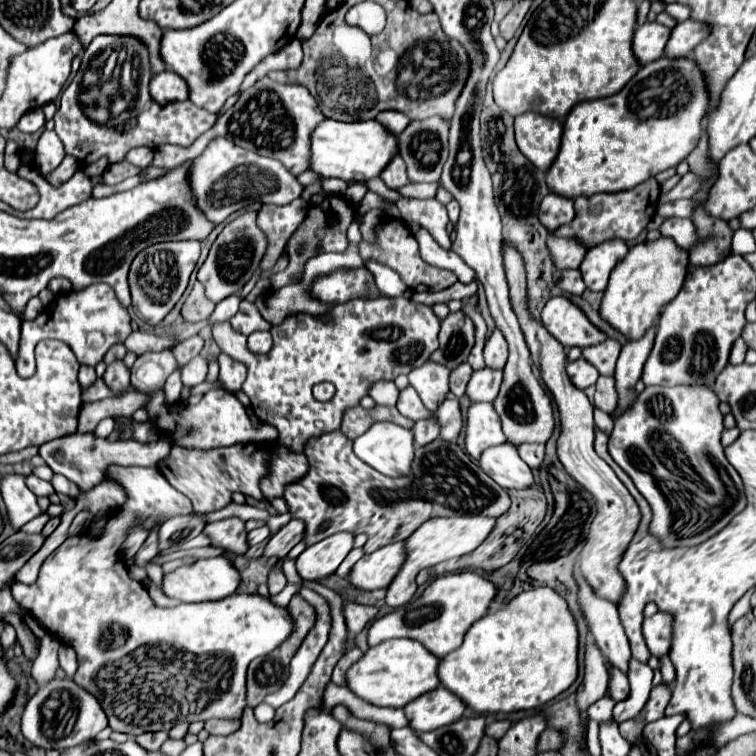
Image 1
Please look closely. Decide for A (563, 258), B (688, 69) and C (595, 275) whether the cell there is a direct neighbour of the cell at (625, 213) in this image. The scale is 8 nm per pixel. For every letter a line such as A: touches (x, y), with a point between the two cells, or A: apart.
A: touches (569, 239)
B: touches (616, 191)
C: touches (604, 241)

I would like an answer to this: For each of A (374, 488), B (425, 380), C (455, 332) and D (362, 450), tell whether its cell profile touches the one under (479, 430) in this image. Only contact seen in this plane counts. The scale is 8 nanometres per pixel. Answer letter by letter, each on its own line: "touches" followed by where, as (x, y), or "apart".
A: touches (470, 455)
B: apart
C: apart
D: apart

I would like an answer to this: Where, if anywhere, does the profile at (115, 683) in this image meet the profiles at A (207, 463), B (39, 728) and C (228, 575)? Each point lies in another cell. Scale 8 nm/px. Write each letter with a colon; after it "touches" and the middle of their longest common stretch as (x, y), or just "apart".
A: touches (175, 488)
B: touches (92, 696)
C: touches (209, 600)

